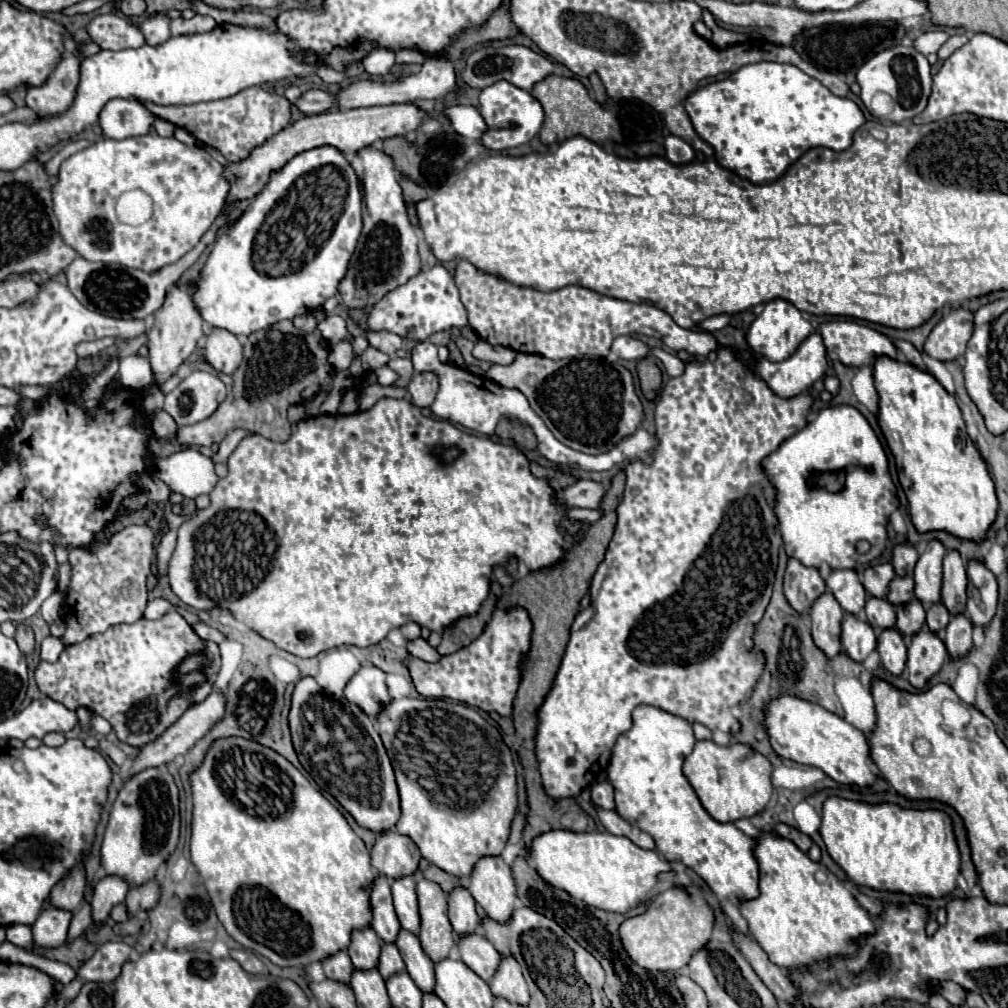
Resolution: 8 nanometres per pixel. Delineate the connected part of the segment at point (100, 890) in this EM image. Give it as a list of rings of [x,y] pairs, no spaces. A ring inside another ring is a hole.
[[[102,878],[96,886],[94,886],[94,894],[92,894],[92,924],[100,926],[104,924],[104,920],[110,916],[110,910],[116,904],[122,904],[126,894],[128,894],[128,886],[126,882],[118,882],[118,878]]]

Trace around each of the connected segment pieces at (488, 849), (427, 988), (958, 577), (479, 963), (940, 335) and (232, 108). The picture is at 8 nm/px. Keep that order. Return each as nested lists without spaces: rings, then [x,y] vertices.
[[[390,700],[376,718],[378,732],[388,750],[398,794],[400,820],[396,832],[410,836],[420,848],[422,858],[450,872],[452,876],[470,876],[470,866],[482,854],[500,854],[516,814],[516,770],[508,746],[496,726],[488,724],[474,708],[448,700]]]
[[[400,928],[398,938],[396,938],[396,946],[398,946],[400,956],[406,964],[406,970],[414,978],[416,986],[422,992],[432,992],[434,990],[434,964],[424,954],[418,936],[412,934],[410,930]]]
[[[948,550],[944,556],[942,602],[952,616],[966,610],[966,584],[966,562],[958,550]]]
[[[480,932],[460,936],[458,950],[460,950],[462,962],[466,962],[466,966],[470,966],[482,980],[490,982],[500,962],[498,950]]]
[[[952,308],[942,320],[932,328],[924,352],[936,360],[956,360],[964,354],[966,342],[972,336],[974,314],[966,308]]]
[[[250,86],[230,98],[214,102],[200,102],[190,106],[146,106],[154,116],[186,128],[200,142],[216,148],[228,162],[238,162],[246,158],[246,154],[250,154],[254,146],[260,146],[262,142],[266,142],[266,138],[274,136],[290,122],[290,102],[284,96],[262,90],[260,86]]]

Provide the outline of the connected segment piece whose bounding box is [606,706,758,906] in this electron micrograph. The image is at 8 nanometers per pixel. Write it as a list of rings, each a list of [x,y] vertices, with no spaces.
[[[638,706],[632,712],[632,720],[634,726],[616,740],[606,770],[606,778],[614,788],[616,812],[622,814],[622,818],[626,818],[632,826],[648,832],[654,838],[656,848],[668,860],[680,860],[700,874],[722,904],[732,902],[738,906],[742,898],[754,898],[754,894],[758,894],[758,862],[754,862],[754,840],[740,832],[734,824],[714,820],[702,808],[696,792],[682,774],[684,758],[692,752],[696,742],[690,722],[656,706]]]

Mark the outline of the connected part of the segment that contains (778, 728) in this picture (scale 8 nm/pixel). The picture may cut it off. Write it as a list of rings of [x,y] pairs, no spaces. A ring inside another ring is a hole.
[[[790,694],[772,698],[764,706],[764,728],[768,732],[774,752],[786,760],[816,766],[840,784],[870,786],[876,780],[874,768],[868,762],[870,746],[866,736],[854,726],[850,726],[844,718],[832,714],[820,704]]]

